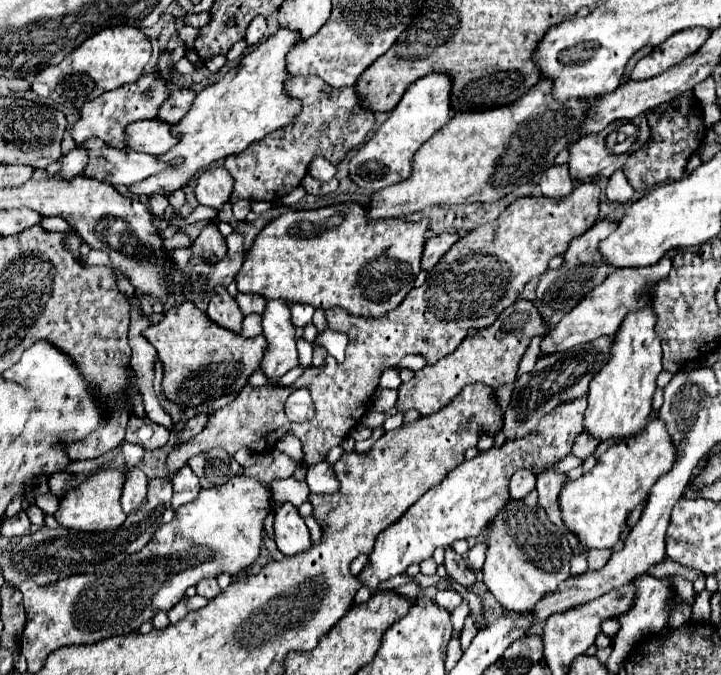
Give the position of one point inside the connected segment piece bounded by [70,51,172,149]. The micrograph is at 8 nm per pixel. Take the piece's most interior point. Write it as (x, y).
(107, 117)

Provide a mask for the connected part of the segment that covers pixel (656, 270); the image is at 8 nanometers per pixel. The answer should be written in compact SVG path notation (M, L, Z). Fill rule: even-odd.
M662 257L662 261L658 261L652 267L614 269L602 285L594 287L570 313L566 313L566 317L562 317L562 321L554 329L548 331L548 335L544 335L544 339L540 343L540 355L562 353L566 349L574 349L576 345L584 345L588 341L594 341L602 335L614 335L628 311L634 311L634 309L646 305L648 297L644 293L640 293L640 291L644 291L642 287L656 285L660 279L664 279L670 271L670 265L672 265L672 259Z

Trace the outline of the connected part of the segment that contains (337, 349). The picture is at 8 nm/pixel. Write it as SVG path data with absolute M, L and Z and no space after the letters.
M326 329L324 333L320 333L320 335L316 337L316 341L314 341L314 343L322 345L322 347L332 355L332 357L342 359L342 357L344 357L346 343L348 343L348 337L346 337L346 335L342 335L342 333L334 333L332 329Z

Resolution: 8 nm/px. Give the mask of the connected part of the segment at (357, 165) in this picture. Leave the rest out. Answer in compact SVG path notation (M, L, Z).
M430 73L414 81L402 95L398 107L392 109L388 119L380 125L376 135L368 143L364 143L350 159L348 177L352 179L352 183L372 193L404 181L412 171L414 153L454 115L454 109L450 107L450 87L450 77L442 73Z

